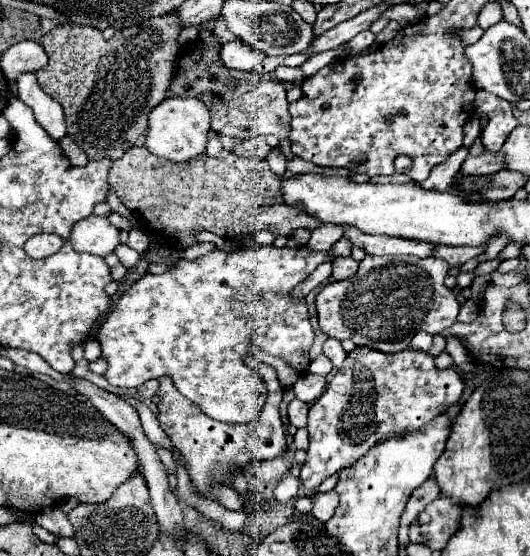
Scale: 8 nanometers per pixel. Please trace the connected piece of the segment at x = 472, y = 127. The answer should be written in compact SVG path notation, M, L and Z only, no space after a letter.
M472 116L468 122L466 122L466 138L463 140L463 145L466 148L470 148L472 146L474 140L480 136L480 132L482 132L482 125L478 116Z

